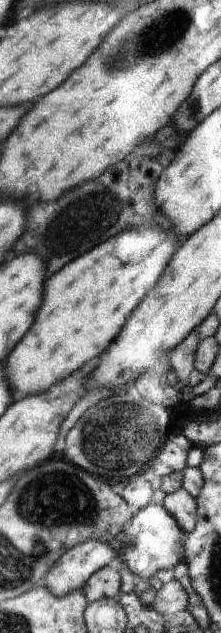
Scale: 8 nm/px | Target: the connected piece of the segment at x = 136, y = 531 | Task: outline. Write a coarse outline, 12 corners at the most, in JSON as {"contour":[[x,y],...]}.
{"contour":[[152,501],[116,542],[138,579],[184,556],[182,528]]}

